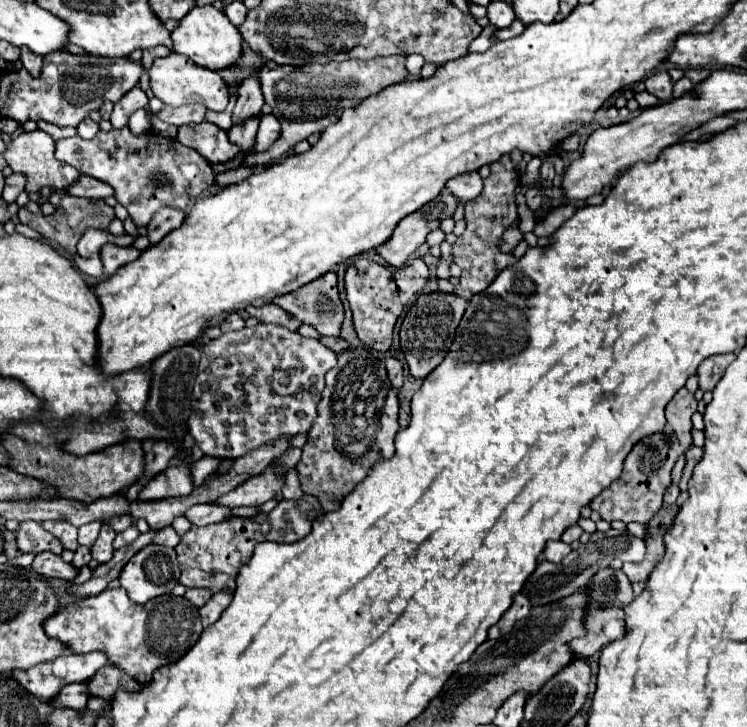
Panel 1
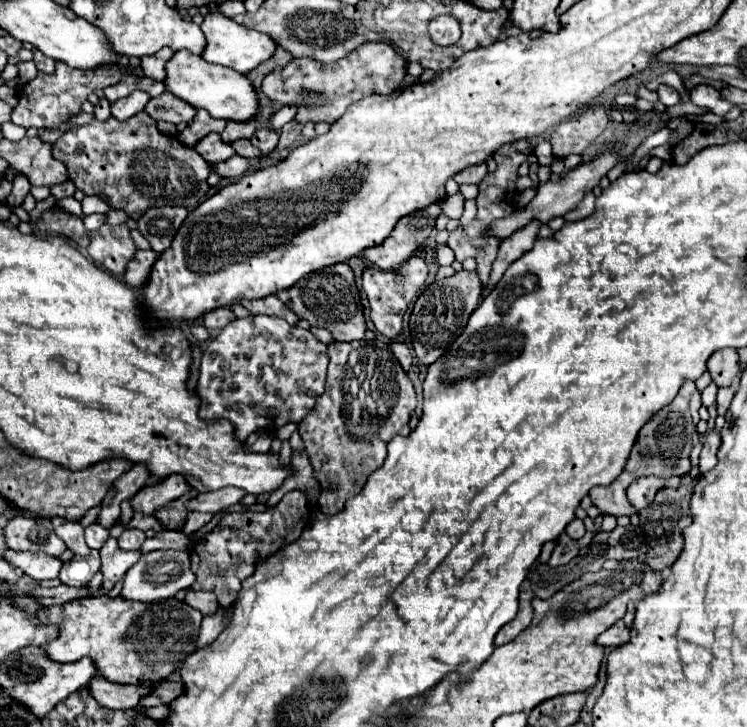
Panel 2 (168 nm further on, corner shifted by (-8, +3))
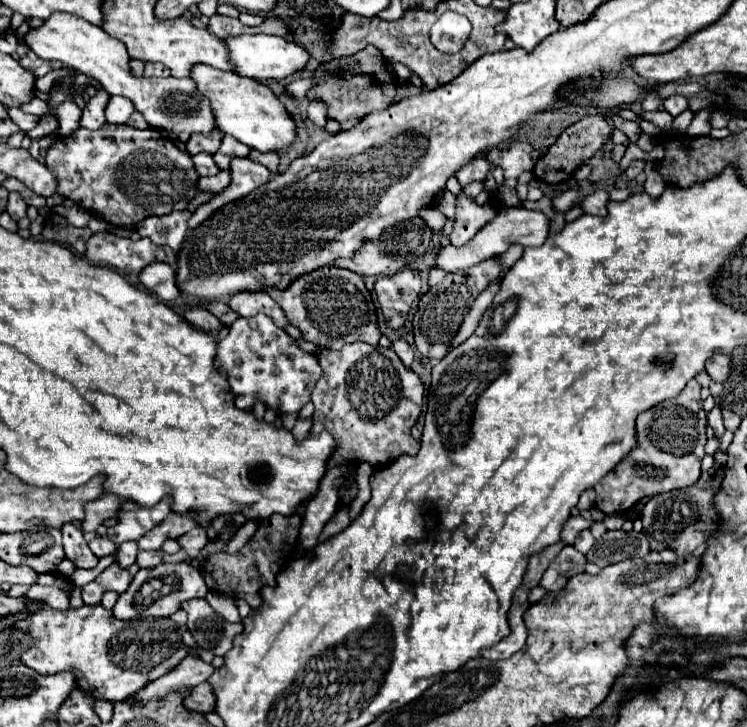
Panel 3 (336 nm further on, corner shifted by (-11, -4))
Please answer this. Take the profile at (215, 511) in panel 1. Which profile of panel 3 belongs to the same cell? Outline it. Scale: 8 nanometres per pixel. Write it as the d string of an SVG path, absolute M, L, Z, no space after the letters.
M198 525L198 527L194 527L192 531L188 531L188 533L184 533L180 539L180 545L182 545L182 549L186 549L186 553L190 555L190 557L196 557L198 553L200 553L200 549L208 543L208 537L206 537L206 529L202 527L202 525Z

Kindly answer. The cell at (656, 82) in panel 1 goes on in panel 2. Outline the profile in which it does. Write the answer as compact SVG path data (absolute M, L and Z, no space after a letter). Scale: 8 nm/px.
M659 86L657 94L659 94L659 100L661 100L665 106L673 106L673 104L677 104L677 102L681 100L681 98L679 98L679 92L677 92L675 88L671 88L671 86Z

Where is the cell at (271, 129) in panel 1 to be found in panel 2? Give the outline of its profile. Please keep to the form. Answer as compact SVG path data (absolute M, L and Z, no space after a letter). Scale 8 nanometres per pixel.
M261 128L261 130L257 130L257 132L253 134L251 144L257 146L257 148L267 156L267 154L271 154L271 152L275 150L277 140L279 140L279 134L277 134L275 130L265 130L265 128Z

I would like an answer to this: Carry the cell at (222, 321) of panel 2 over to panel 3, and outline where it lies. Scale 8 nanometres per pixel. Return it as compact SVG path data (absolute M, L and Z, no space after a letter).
M202 307L186 311L184 319L190 321L194 327L206 331L206 333L216 333L216 331L220 329L220 325L222 325L222 323L220 323L220 321L218 321L210 311L208 311L208 309L202 309Z

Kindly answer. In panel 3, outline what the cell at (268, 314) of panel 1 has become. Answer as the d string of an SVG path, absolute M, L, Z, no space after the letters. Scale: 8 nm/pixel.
M266 291L260 293L238 293L232 295L228 305L240 315L240 317L252 317L256 313L266 313L268 317L272 317L276 321L276 325L280 325L282 329L288 325L288 319L284 317L284 311L280 309L280 305L276 305L276 301L272 301L272 297Z

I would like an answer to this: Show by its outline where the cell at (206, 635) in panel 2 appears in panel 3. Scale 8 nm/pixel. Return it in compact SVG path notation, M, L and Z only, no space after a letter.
M188 655L176 669L172 669L172 673L166 673L164 677L160 677L160 681L152 681L142 687L140 693L132 695L130 703L146 703L152 697L166 697L168 693L178 689L192 689L204 683L212 673L212 663L202 661L198 655Z

